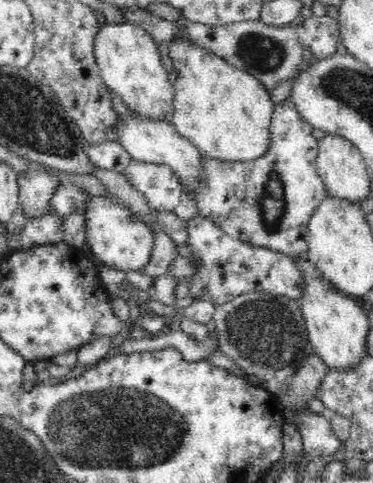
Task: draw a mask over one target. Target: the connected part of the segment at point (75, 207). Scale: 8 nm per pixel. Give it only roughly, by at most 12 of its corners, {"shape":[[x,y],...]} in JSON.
{"shape":[[63,181],[51,198],[51,213],[83,214],[91,195]]}

